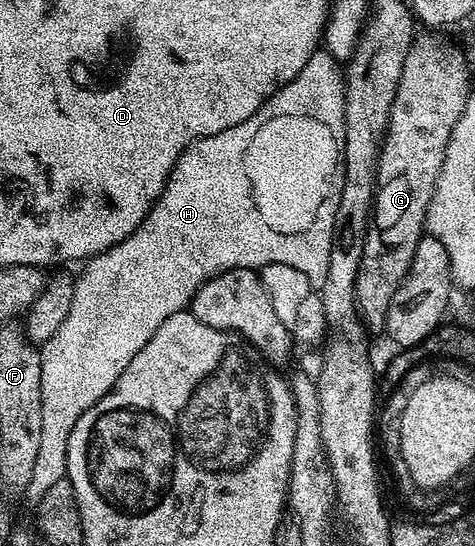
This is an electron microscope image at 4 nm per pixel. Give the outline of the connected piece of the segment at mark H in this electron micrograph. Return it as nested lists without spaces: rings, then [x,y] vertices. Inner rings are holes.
[[[318,48],[306,60],[302,72],[290,80],[274,96],[267,98],[260,107],[250,116],[250,120],[242,120],[242,124],[234,124],[214,136],[198,138],[186,147],[182,156],[174,164],[164,191],[156,198],[156,203],[150,208],[150,212],[142,220],[139,228],[126,240],[114,244],[106,252],[95,254],[83,263],[84,271],[76,278],[74,288],[74,300],[70,303],[70,316],[62,320],[58,332],[40,350],[40,363],[42,364],[42,448],[38,448],[38,460],[34,460],[34,476],[30,476],[30,485],[26,491],[29,503],[36,501],[58,480],[65,478],[68,472],[66,464],[66,444],[70,444],[70,432],[74,432],[74,424],[78,424],[78,416],[86,412],[102,396],[112,391],[112,385],[122,376],[126,364],[142,352],[142,347],[154,332],[170,316],[174,316],[180,310],[188,310],[192,304],[192,298],[214,276],[218,276],[227,270],[234,268],[259,268],[266,264],[290,264],[290,268],[298,268],[298,272],[306,275],[306,280],[314,287],[321,287],[326,280],[326,273],[330,262],[330,241],[333,240],[334,213],[337,212],[338,202],[342,194],[342,176],[344,175],[344,142],[345,142],[345,106],[340,106],[340,88],[344,85],[344,71],[341,63],[332,54],[323,48]]]

